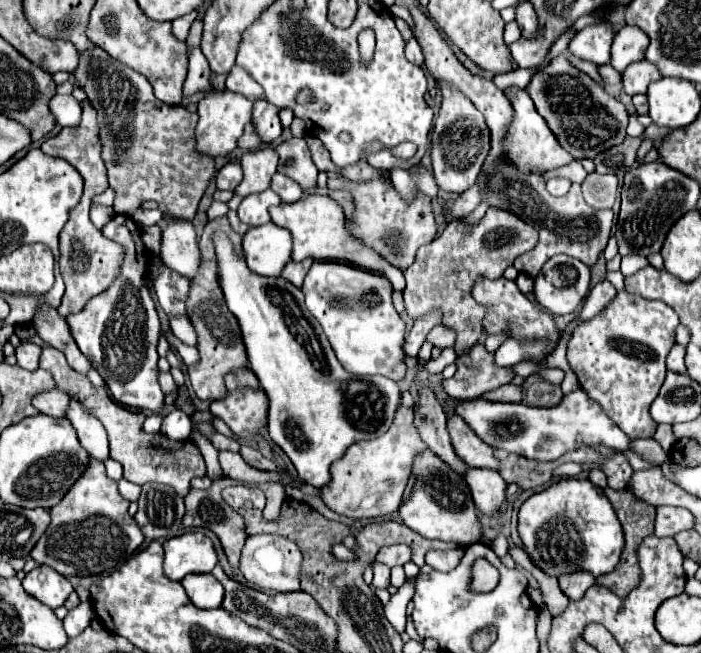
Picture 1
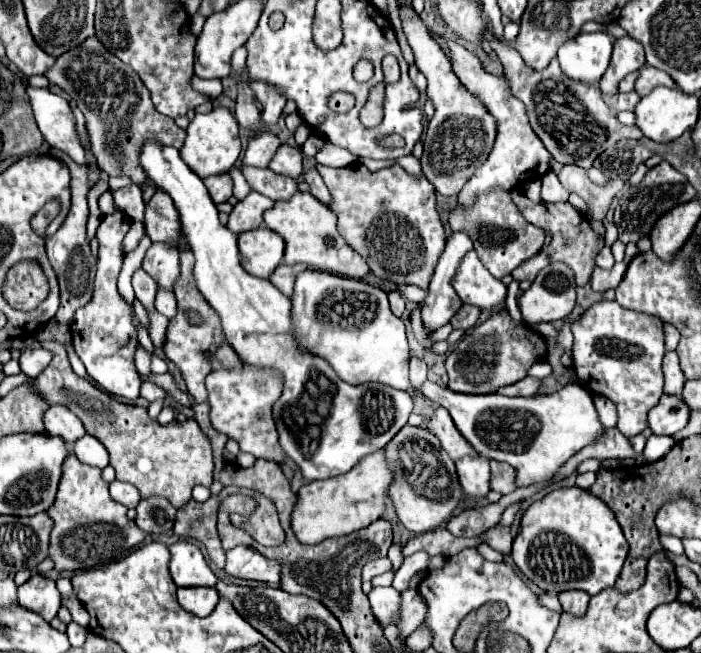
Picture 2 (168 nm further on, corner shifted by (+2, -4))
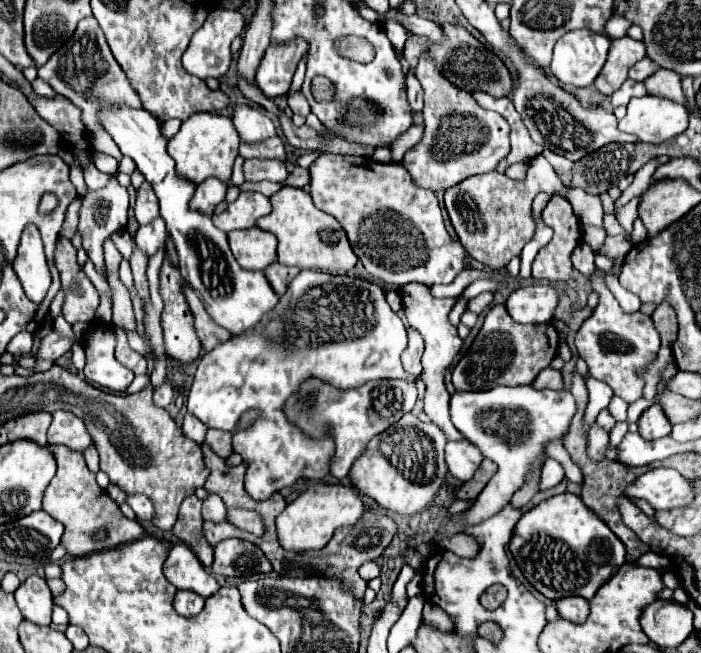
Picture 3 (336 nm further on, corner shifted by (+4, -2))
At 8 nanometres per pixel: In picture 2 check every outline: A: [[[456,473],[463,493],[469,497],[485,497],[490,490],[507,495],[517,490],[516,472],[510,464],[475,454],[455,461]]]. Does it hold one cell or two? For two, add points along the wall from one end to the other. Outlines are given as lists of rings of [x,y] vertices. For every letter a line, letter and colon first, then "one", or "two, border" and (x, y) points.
A: two, border (489, 459), (490, 475), (488, 486), (490, 489)

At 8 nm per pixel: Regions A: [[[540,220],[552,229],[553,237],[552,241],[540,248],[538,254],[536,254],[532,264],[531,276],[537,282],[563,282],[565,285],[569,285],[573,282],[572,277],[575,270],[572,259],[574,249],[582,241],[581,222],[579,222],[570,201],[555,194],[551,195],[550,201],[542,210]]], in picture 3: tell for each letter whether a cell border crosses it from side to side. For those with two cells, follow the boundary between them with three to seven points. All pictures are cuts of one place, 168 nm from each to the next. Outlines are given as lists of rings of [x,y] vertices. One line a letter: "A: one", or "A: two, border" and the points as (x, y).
A: one

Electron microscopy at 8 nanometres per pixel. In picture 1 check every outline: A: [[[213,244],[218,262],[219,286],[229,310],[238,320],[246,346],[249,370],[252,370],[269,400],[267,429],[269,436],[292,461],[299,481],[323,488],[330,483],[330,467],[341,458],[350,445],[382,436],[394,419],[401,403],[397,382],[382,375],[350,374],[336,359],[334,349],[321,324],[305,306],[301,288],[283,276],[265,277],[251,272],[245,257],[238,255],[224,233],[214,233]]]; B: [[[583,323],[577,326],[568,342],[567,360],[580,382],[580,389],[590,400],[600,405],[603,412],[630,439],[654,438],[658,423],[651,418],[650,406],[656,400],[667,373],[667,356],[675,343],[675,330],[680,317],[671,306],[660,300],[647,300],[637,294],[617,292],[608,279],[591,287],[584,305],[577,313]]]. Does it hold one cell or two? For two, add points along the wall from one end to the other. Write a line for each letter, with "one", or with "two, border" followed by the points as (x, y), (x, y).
A: one
B: two, border (617, 292), (616, 297), (602, 311), (583, 321)

